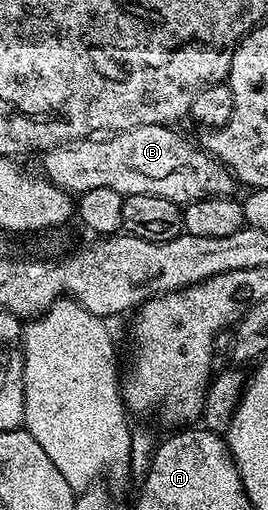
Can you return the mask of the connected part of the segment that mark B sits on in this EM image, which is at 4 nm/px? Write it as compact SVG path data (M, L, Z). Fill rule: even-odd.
M139 126L138 128L130 128L129 130L121 130L119 132L109 133L107 136L93 136L87 140L81 140L71 143L66 146L57 146L54 150L49 150L43 155L44 158L44 170L43 173L49 180L56 186L60 186L66 191L71 192L73 195L79 196L85 194L90 188L114 188L114 192L123 194L125 196L130 194L141 194L142 196L162 196L166 200L171 202L179 202L181 204L187 204L190 202L197 202L203 198L219 198L221 196L228 196L233 193L232 186L234 187L234 179L232 173L229 172L226 167L213 158L207 150L201 148L199 145L191 146L186 139L180 134L175 134L175 129L168 126Z

